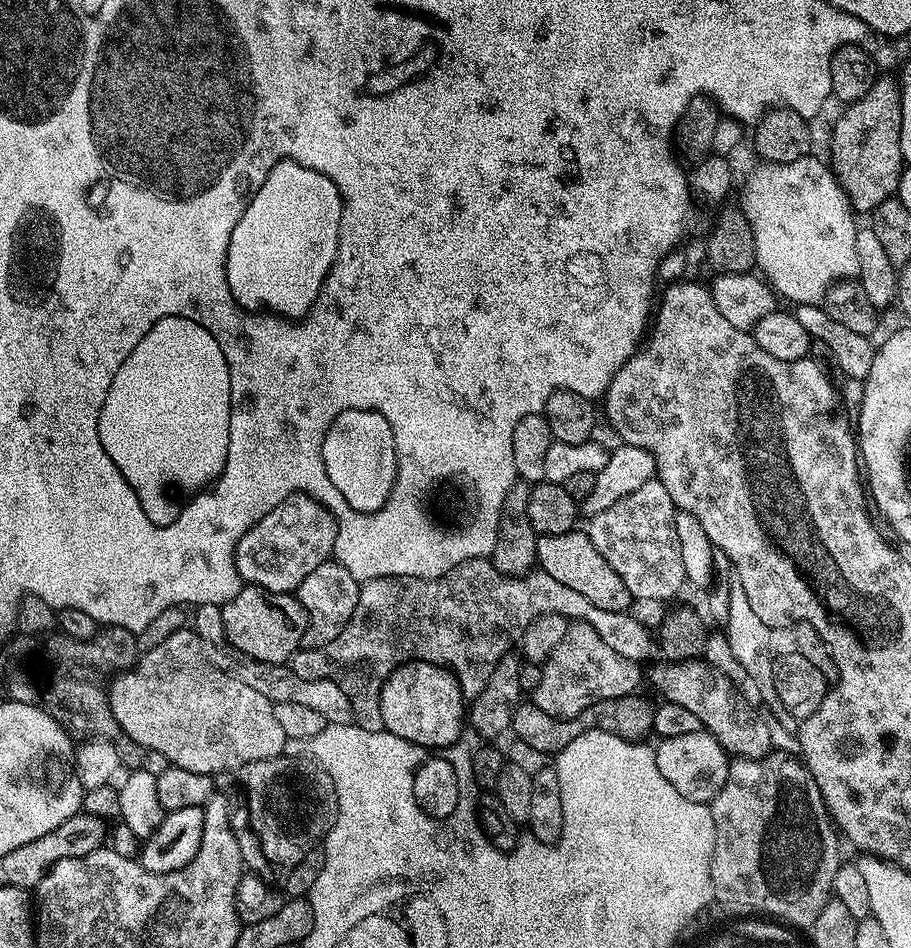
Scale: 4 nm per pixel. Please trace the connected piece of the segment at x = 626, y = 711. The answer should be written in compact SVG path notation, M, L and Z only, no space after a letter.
M638 694L623 696L618 699L603 699L594 702L581 713L571 716L569 719L558 719L554 715L547 714L535 701L524 700L517 706L512 719L511 733L517 740L525 742L526 746L541 751L549 756L555 756L565 749L575 738L582 734L600 729L606 733L614 733L623 740L641 741L652 732L653 714L655 709L648 701L639 697Z

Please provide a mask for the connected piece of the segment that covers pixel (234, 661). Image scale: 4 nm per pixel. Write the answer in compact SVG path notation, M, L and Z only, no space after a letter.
M197 604L190 616L191 627L198 634L200 644L204 647L204 659L213 668L222 670L228 676L238 678L238 682L246 682L258 694L266 694L266 698L273 704L278 702L299 702L302 706L310 706L310 710L318 710L322 718L328 724L353 723L350 698L334 682L329 680L311 680L310 678L298 678L291 666L284 664L267 664L261 660L250 658L242 654L226 638L226 626L222 622L222 607L218 604Z

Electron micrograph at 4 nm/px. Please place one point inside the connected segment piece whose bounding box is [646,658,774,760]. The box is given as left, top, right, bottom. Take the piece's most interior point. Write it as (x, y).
(722, 711)

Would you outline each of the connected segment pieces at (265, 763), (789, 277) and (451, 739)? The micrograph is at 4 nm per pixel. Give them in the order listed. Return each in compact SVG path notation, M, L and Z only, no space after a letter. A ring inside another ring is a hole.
M281 754L274 758L250 762L246 766L238 766L233 772L217 772L214 777L215 787L224 793L232 810L230 814L232 829L246 830L248 834L260 832L266 854L282 864L302 862L308 851L317 847L334 826L338 810L334 782L326 775L324 769L303 755L302 757L288 755Z
M805 158L803 160L795 160L789 164L770 164L767 162L757 163L757 168L748 176L748 181L744 184L744 201L742 207L746 218L752 227L754 234L754 246L756 247L756 263L759 271L762 273L763 279L772 285L777 297L792 300L793 305L798 304L819 304L823 305L826 290L837 280L851 280L856 276L858 270L858 253L854 246L854 238L858 227L857 217L852 211L851 204L844 197L844 192L840 188L840 183L832 174L831 167L827 163L824 164L820 160L812 160L813 158Z
M411 660L395 668L382 686L382 722L385 732L406 738L406 742L427 748L449 748L461 739L460 731L466 728L466 697L447 668Z

